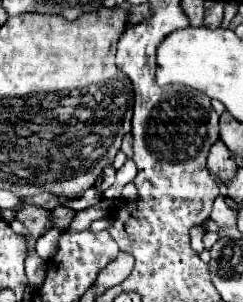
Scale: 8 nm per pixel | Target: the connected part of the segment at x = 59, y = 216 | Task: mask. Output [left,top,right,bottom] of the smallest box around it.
[52,206,74,230]

